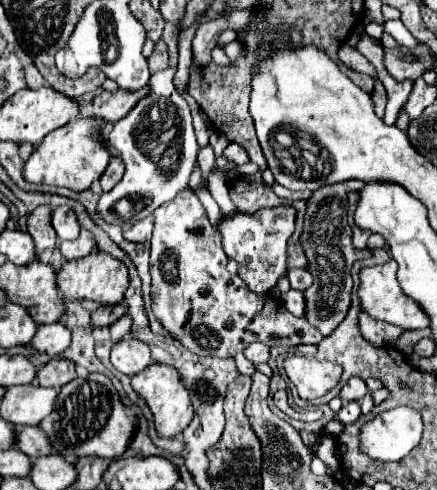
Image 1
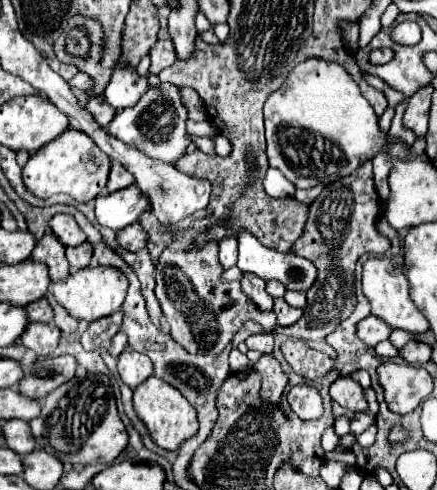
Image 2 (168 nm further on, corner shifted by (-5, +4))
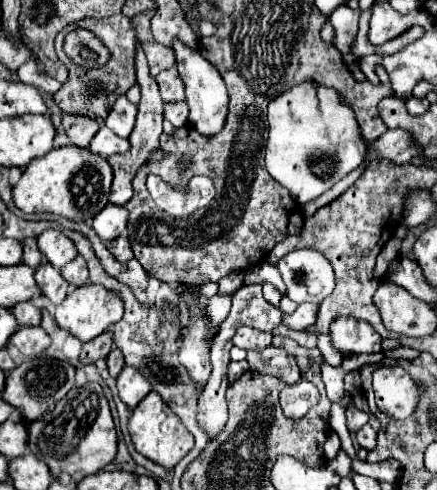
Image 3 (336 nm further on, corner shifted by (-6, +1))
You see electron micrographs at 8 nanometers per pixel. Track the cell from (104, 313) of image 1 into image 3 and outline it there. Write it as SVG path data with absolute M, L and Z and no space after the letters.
M106 331L82 345L80 363L96 363L98 359L106 359L110 349L112 349L112 331Z

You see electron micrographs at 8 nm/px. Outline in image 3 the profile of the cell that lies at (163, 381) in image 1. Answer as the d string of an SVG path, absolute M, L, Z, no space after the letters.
M154 391L148 393L146 399L142 399L142 403L138 403L138 407L132 411L128 421L128 431L136 451L166 469L174 469L180 459L194 447L194 437L178 421L180 419L174 415L174 411L170 411L170 407L160 399L160 395L156 395Z

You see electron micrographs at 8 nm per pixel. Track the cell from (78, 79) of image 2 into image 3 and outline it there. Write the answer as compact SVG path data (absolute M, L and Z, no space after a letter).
M28 59L20 69L18 69L18 79L26 85L34 85L36 89L44 91L44 93L56 93L60 89L60 83L56 79L52 79L50 75L46 75L44 71L38 69L38 63L34 59Z

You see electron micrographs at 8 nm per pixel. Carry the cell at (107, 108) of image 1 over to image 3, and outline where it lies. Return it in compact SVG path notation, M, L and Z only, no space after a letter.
M64 115L62 127L74 147L88 147L88 143L100 129L98 121L94 121L90 117L82 117L82 115Z

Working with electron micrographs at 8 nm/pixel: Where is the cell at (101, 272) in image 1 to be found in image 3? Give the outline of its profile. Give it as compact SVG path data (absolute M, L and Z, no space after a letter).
M90 283L90 285L76 287L72 293L68 293L68 297L56 307L54 319L60 329L78 337L82 343L86 343L86 341L92 341L94 337L110 331L122 319L122 311L124 311L122 299L116 293L104 289L102 285Z

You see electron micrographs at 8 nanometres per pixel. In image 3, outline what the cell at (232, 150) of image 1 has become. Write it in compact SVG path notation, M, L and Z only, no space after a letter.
M174 41L172 49L176 53L180 79L184 81L184 87L186 87L186 103L190 107L188 121L192 123L192 127L198 133L214 135L214 133L222 131L222 127L226 123L226 115L228 115L228 91L226 91L226 85L224 85L220 73L196 49L190 49L180 41Z

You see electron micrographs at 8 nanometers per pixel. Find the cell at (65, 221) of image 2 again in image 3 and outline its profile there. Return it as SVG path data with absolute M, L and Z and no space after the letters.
M52 229L44 231L38 237L38 251L50 265L54 265L58 269L64 267L66 263L70 263L78 255L74 243L60 231L52 231Z

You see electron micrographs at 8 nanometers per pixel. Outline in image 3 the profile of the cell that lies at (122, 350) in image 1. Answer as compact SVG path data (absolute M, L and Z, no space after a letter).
M126 365L118 375L118 395L128 409L134 409L150 391L150 383L134 367Z

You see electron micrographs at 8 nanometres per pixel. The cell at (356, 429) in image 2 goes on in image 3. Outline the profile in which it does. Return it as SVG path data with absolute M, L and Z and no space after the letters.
M364 425L364 427L358 431L356 439L358 439L358 445L364 447L364 449L368 449L368 451L372 451L372 449L376 447L376 431L374 431L370 425Z

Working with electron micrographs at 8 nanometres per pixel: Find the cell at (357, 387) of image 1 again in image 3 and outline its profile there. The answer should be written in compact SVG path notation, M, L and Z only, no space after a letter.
M350 403L350 407L346 409L346 417L348 417L348 431L350 431L350 433L356 433L358 429L362 429L362 427L368 423L368 413L358 411L352 403Z

